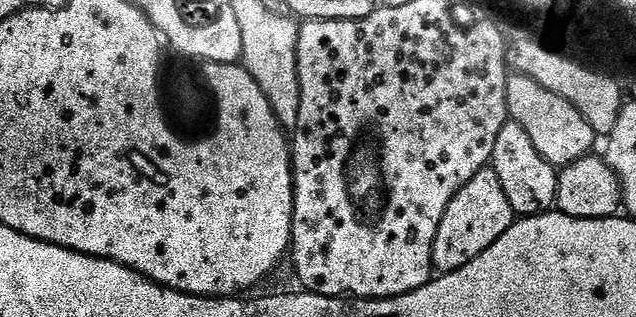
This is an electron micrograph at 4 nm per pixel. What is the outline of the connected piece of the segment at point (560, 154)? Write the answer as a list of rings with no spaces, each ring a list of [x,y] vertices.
[[[510,74],[507,85],[507,105],[509,106],[509,118],[512,122],[523,125],[527,129],[527,137],[531,137],[535,149],[539,149],[541,156],[555,168],[566,167],[594,150],[595,136],[591,125],[559,93],[551,93],[551,89],[545,89],[526,75]]]

